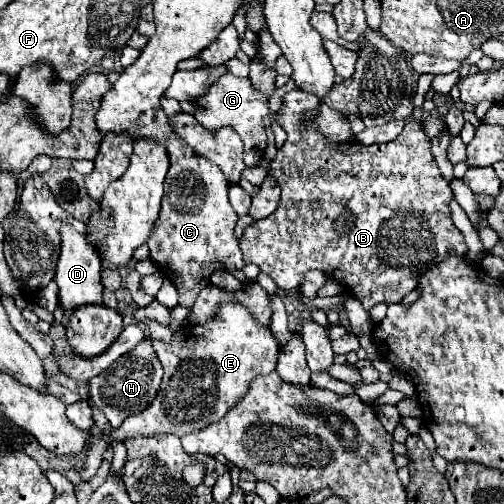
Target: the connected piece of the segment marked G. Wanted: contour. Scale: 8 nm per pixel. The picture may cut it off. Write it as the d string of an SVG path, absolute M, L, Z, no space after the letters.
M225 73L221 79L217 79L215 85L211 85L211 89L197 99L197 111L195 111L195 119L205 125L207 129L215 131L223 125L233 127L245 143L245 165L247 167L255 167L259 163L259 159L263 157L265 145L267 145L267 135L265 135L265 127L263 127L263 119L269 115L269 101L263 93L257 93L257 89L253 89L249 79L239 79L233 73Z

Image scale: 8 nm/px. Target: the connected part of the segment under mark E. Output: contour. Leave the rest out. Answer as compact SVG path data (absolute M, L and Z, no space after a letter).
M227 303L217 309L217 315L205 325L185 325L181 327L171 343L153 341L157 357L165 369L161 389L153 403L141 413L127 417L121 427L111 431L109 441L105 435L91 437L91 447L87 449L87 459L81 469L81 477L89 481L101 467L103 453L111 441L125 441L129 437L149 437L159 433L173 433L185 437L203 429L205 425L217 423L229 409L233 409L249 391L255 377L267 375L275 369L279 357L279 345L271 331L257 321L239 303Z

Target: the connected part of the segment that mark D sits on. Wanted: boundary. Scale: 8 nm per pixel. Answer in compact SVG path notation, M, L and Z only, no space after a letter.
M71 227L61 229L61 255L57 263L55 283L59 287L59 307L63 313L71 313L81 305L101 305L103 303L103 287L99 281L101 259L95 249L85 241L85 237Z

